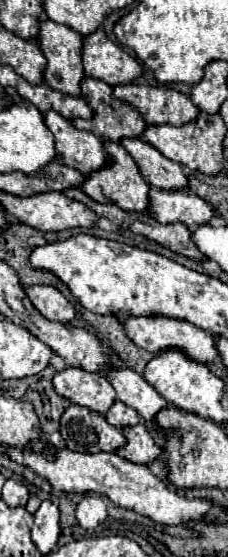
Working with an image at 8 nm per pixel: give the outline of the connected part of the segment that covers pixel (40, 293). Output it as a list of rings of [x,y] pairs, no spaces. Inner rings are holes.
[[[33,285],[27,289],[27,297],[35,305],[35,309],[47,317],[49,321],[57,323],[71,323],[75,319],[75,307],[65,299],[65,295],[49,285]]]

